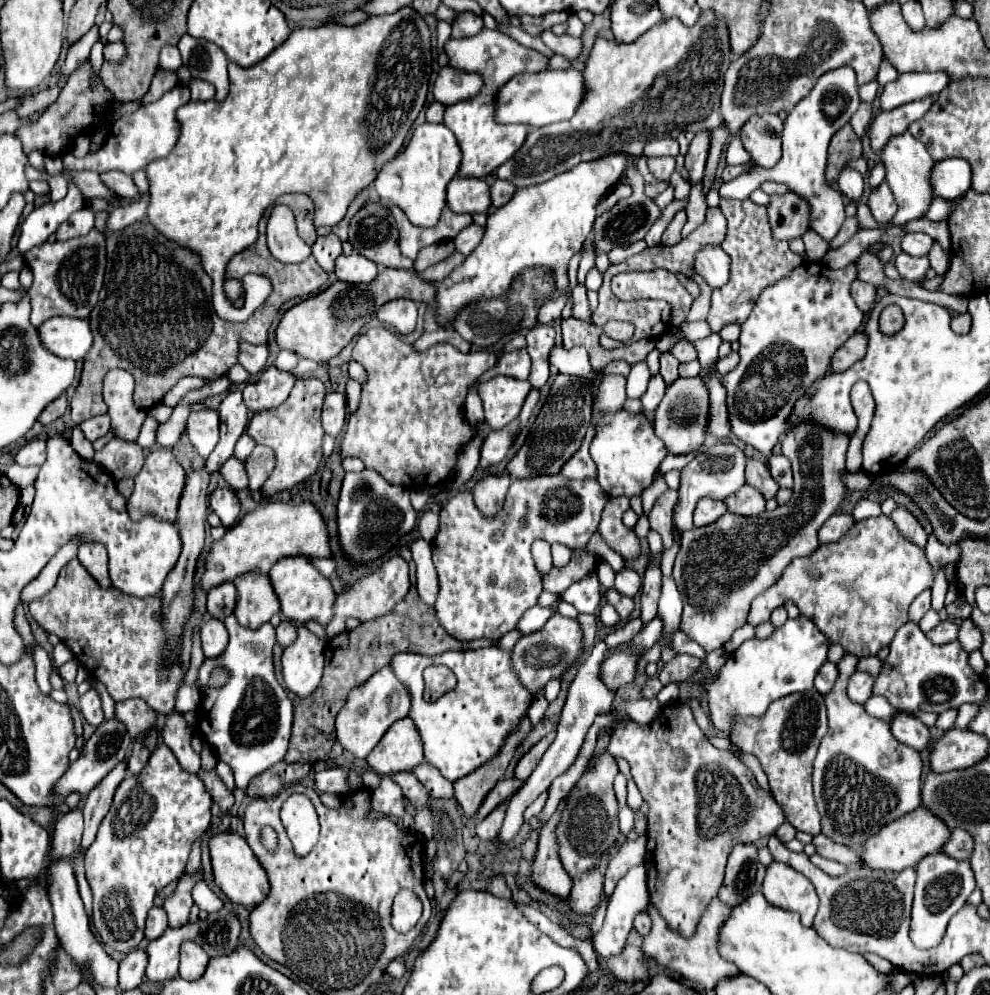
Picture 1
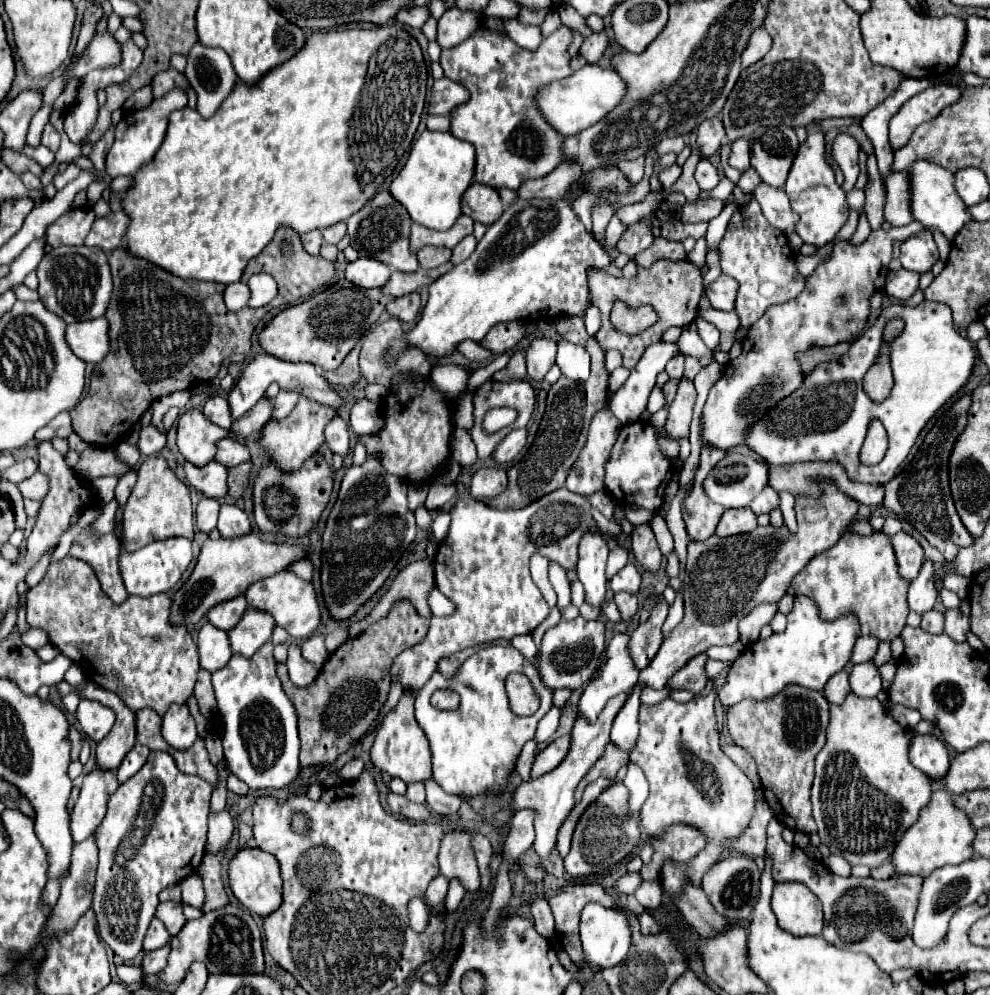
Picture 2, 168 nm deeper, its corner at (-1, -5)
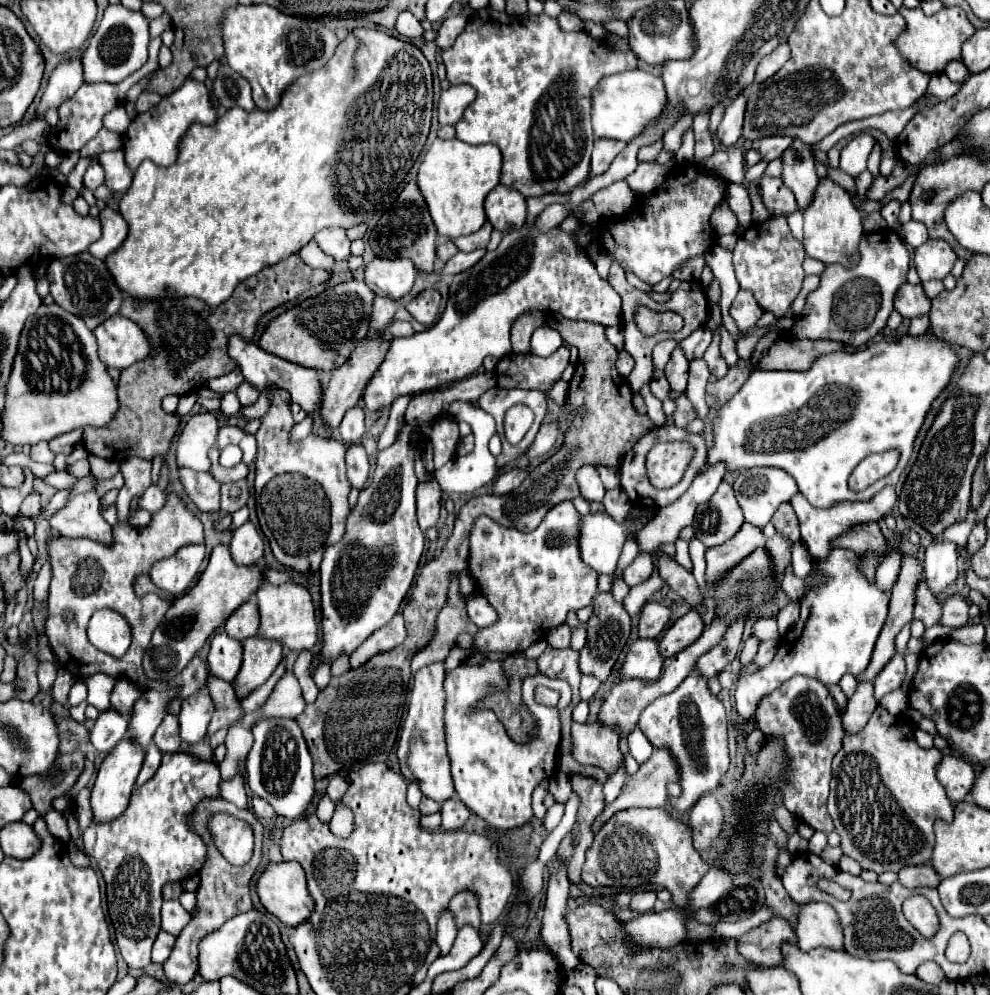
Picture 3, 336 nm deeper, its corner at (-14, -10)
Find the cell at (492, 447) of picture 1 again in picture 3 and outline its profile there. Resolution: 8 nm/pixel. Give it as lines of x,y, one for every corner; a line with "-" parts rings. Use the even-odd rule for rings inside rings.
542,423
534,443
530,445
530,449
526,451
526,457
528,459
534,459
534,457
542,457
546,451
552,449
552,445
556,443
556,435
558,435
558,425
556,423

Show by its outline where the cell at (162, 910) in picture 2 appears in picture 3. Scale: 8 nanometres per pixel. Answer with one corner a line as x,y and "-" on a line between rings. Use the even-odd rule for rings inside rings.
164,901
162,905
162,929
172,933
174,937
188,925
190,913
180,905
180,901

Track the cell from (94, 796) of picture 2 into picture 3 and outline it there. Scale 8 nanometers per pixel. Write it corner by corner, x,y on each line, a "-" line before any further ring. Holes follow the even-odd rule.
122,739
112,751
110,755
102,761
100,769
98,769
98,777
94,781
92,787
92,797
90,797
90,805
92,805
92,813
94,813
94,823
112,823
116,817
120,817
128,803
130,803
130,795
136,783
136,777
140,773
144,761
144,749
140,745
134,745
128,739

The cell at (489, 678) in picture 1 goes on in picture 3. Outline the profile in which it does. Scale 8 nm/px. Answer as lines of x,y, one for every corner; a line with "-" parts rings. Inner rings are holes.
486,661
478,667
460,665
444,679
444,691
446,691
446,711
444,711
444,727
446,727
446,745
448,745
448,757
452,765
452,779
458,799
476,815
480,815
484,821
488,821
492,827
498,829
514,829
522,827
532,817
532,791
534,787
546,777
546,759
554,757
558,753
560,743
560,721
558,711
566,705
570,705
570,685
560,679
550,679
542,673
528,675
522,679
522,703
528,707
528,711
536,719
538,733
528,745
518,745
510,739
510,735
504,731
504,725
498,721
498,717
492,711
482,713
468,713
470,705
484,697
490,685
498,681
498,661
-
538,685
544,685
548,689
554,689
560,693
558,707
544,707
534,701
534,689

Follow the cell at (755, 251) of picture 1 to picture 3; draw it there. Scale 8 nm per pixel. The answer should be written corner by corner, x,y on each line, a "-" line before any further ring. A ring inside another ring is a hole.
770,217
764,223
752,223
754,227
746,229
738,237
734,247
734,269
736,279
742,289
750,289
764,311
784,317
792,301
802,291
802,281
806,277
802,269
804,245
792,237
792,231
786,223
786,217

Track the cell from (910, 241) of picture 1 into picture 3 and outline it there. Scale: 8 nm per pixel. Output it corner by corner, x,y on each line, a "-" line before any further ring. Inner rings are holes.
928,239
914,253
914,267
918,271
920,281
944,279
958,259
956,251
944,239

